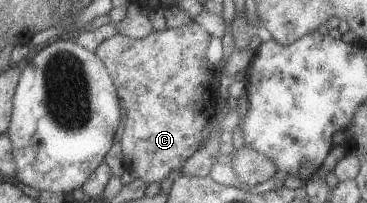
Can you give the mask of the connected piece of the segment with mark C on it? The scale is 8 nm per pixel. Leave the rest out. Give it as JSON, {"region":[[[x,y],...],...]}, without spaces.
{"region":[[[191,22],[177,28],[152,30],[149,36],[136,39],[116,34],[104,40],[96,50],[114,85],[124,113],[124,132],[118,139],[123,149],[122,165],[127,175],[142,178],[147,184],[164,179],[173,181],[182,176],[184,164],[201,147],[216,111],[216,92],[220,73],[207,58],[207,48],[213,35]]]}

